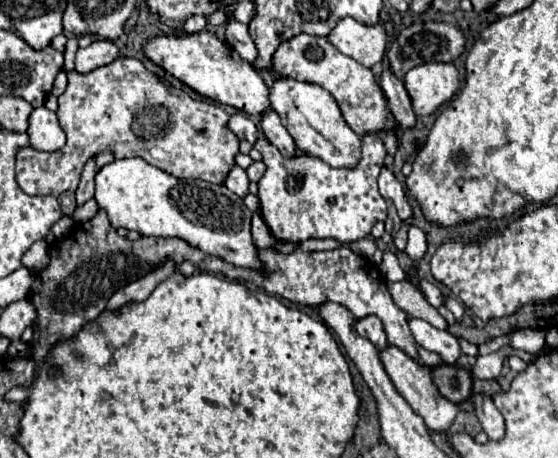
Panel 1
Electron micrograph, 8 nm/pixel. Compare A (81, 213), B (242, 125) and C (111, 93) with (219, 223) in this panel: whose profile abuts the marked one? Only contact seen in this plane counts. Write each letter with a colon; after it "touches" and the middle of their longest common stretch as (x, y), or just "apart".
A: touches (96, 202)
B: apart
C: touches (169, 173)

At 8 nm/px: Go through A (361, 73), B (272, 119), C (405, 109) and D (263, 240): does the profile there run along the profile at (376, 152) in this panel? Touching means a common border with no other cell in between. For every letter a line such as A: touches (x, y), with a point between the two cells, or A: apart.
A: touches (368, 132)
B: touches (276, 148)
C: apart
D: touches (267, 226)

